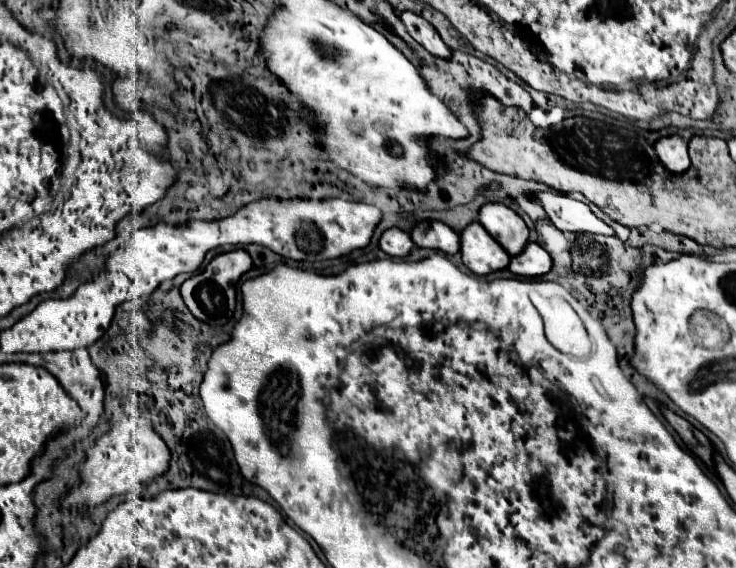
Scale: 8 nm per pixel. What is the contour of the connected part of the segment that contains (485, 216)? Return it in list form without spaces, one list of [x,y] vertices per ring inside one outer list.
[[[488,203],[480,209],[480,223],[484,229],[508,251],[510,257],[516,257],[528,243],[528,227],[520,215],[502,203]]]

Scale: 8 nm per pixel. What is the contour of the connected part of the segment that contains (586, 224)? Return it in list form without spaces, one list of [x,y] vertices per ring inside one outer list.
[[[534,193],[534,199],[546,211],[546,217],[560,231],[590,231],[602,235],[614,235],[612,227],[602,223],[588,207],[580,201],[572,201],[568,195],[556,193]]]

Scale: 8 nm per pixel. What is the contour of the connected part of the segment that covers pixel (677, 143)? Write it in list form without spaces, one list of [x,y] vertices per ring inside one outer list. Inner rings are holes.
[[[678,135],[660,139],[656,145],[656,155],[660,157],[662,165],[672,171],[672,173],[684,173],[690,167],[690,157],[688,157],[688,147],[686,141],[682,141]]]

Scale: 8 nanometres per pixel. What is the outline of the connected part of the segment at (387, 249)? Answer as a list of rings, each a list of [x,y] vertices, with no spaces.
[[[396,227],[386,229],[380,239],[380,249],[390,257],[406,257],[406,255],[410,255],[412,247],[414,247],[414,243],[412,243],[410,235]]]

